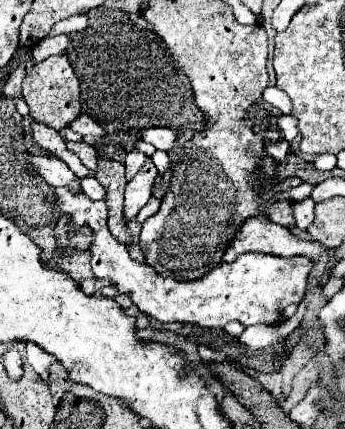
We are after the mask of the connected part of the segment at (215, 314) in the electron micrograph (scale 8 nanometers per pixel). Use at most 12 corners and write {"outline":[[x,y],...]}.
{"outline":[[53,191],[87,225],[93,275],[157,321],[271,325],[313,263],[245,253],[197,281],[159,277],[109,233],[105,201]]}

